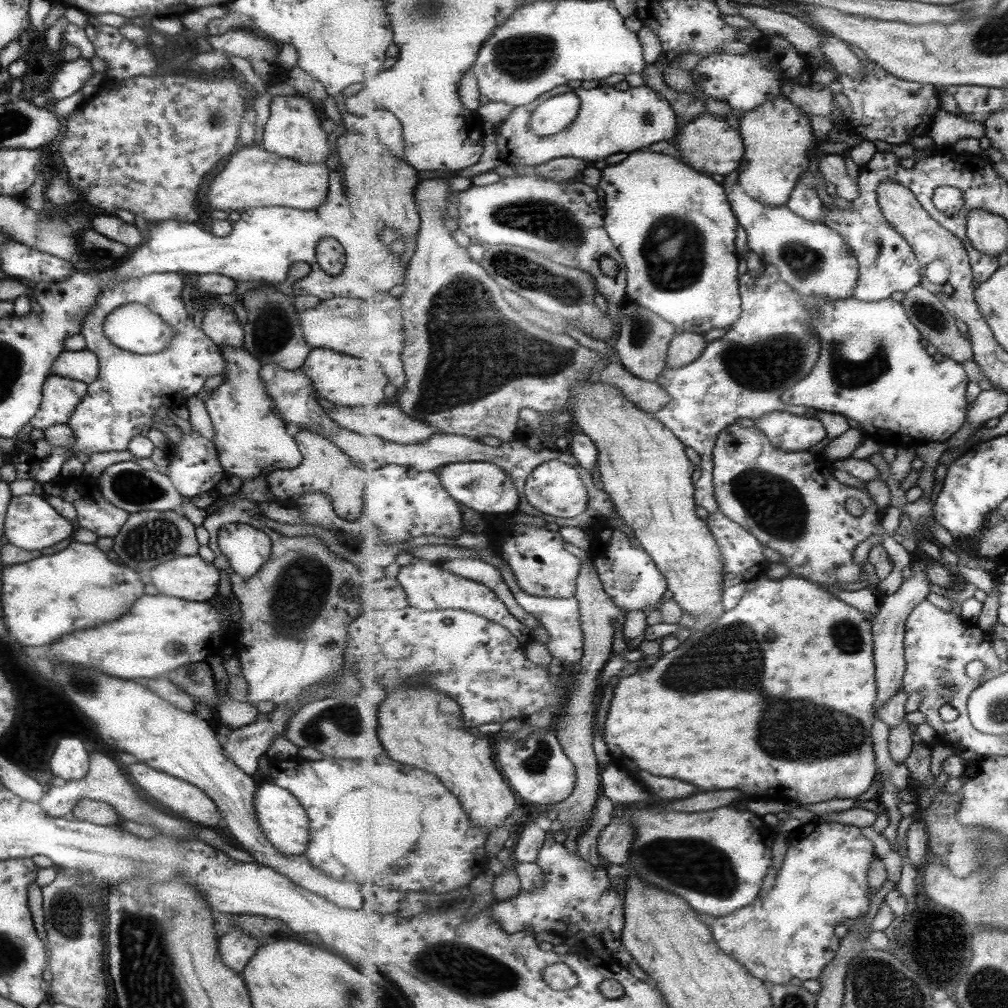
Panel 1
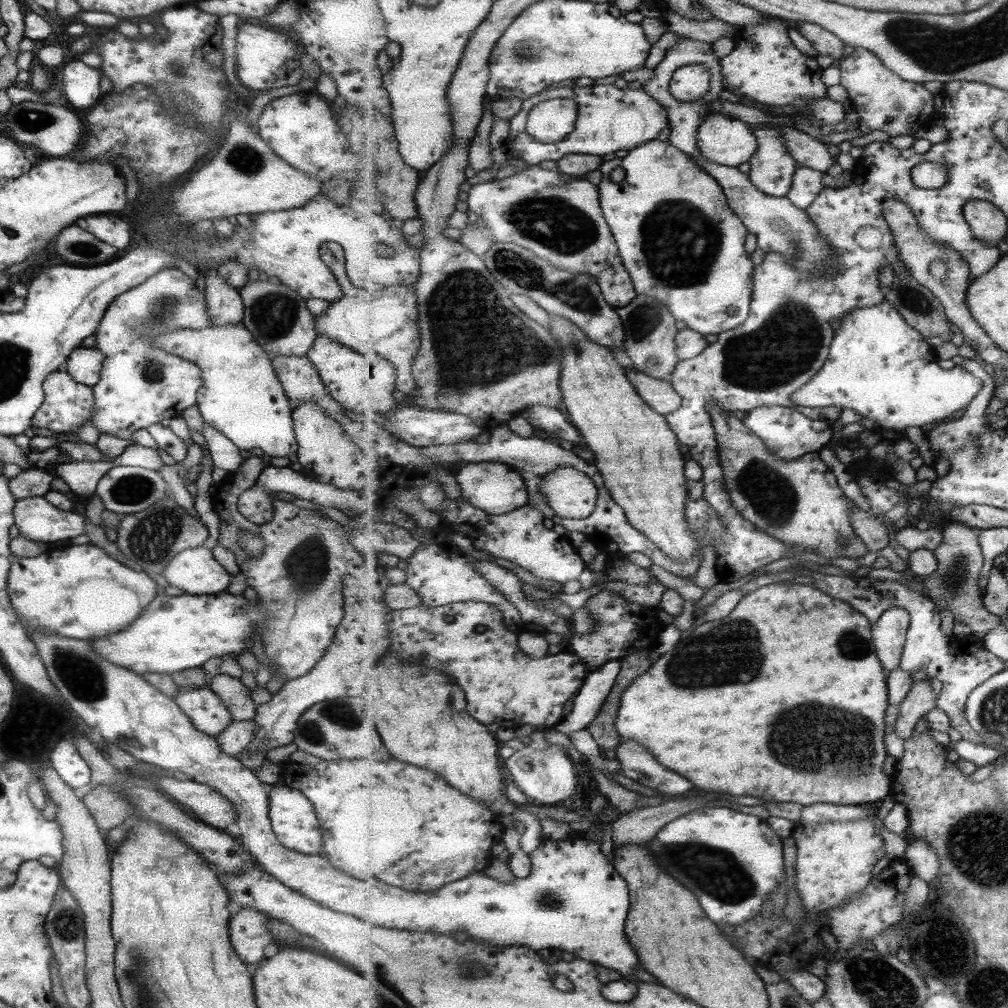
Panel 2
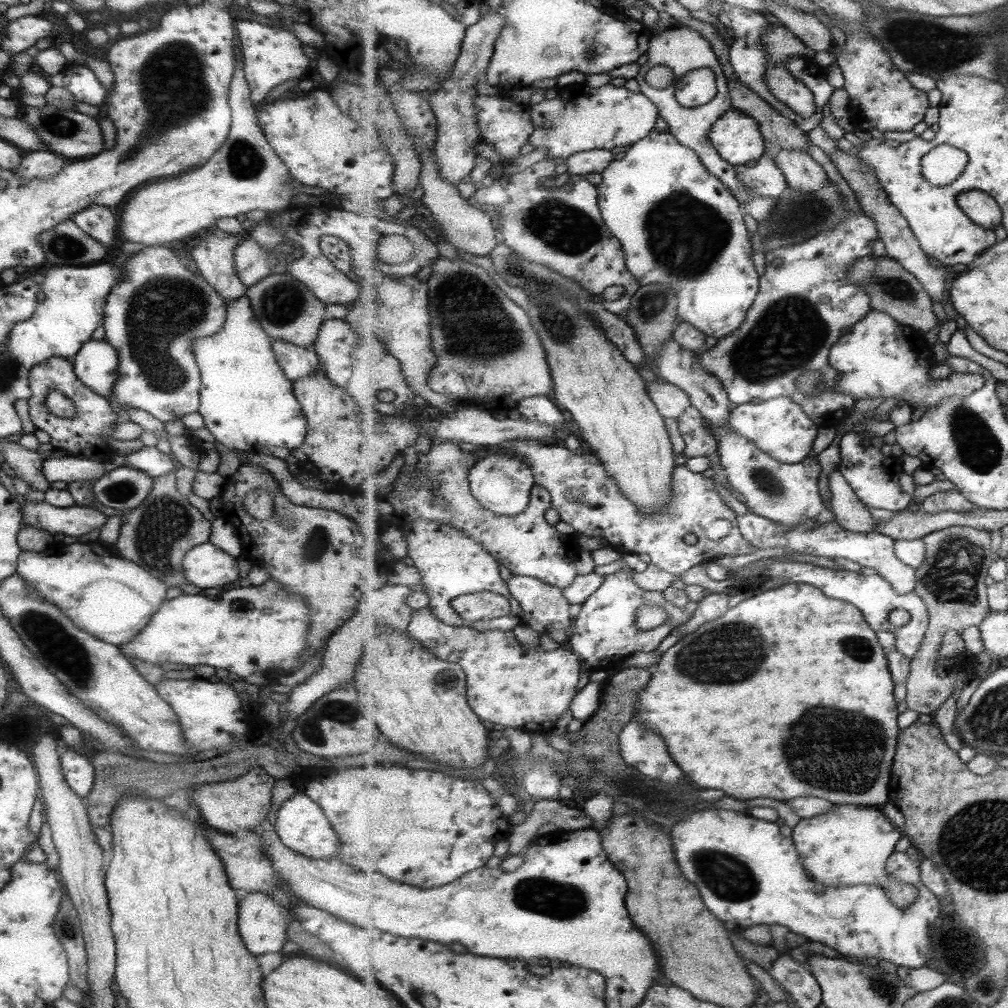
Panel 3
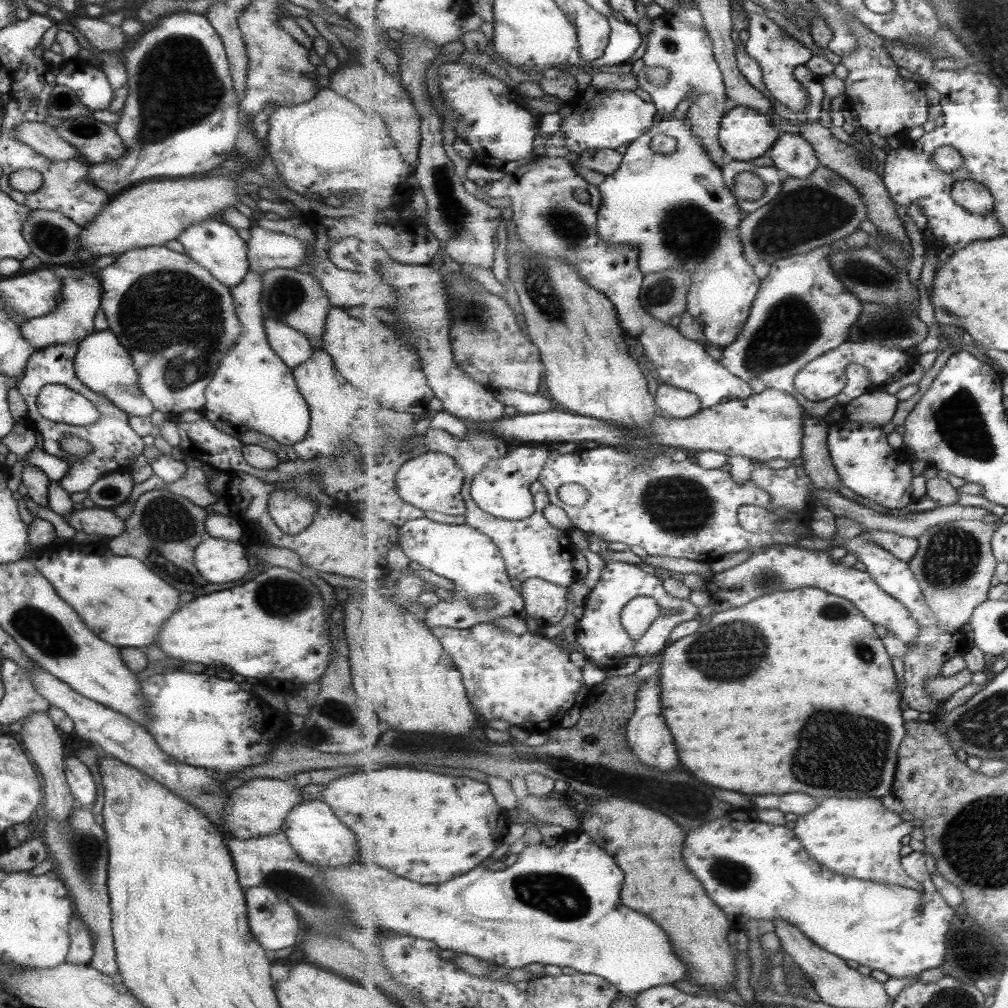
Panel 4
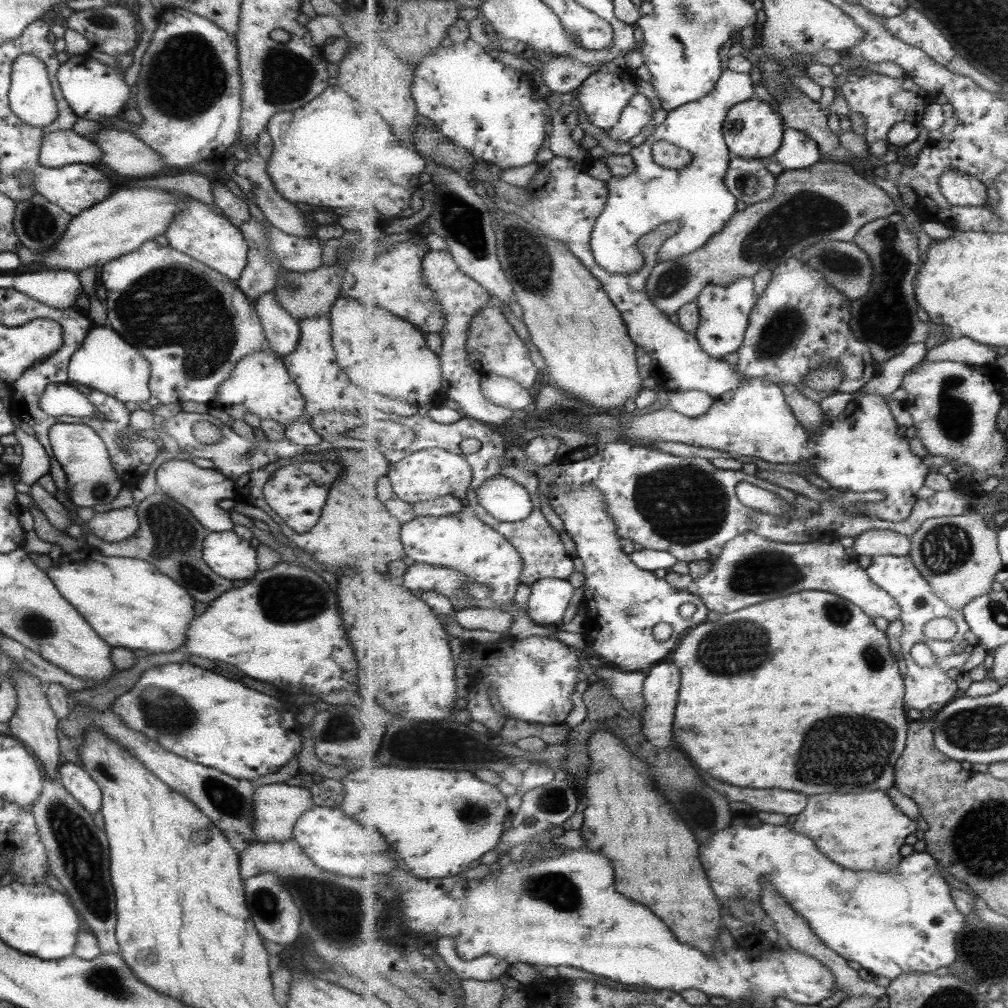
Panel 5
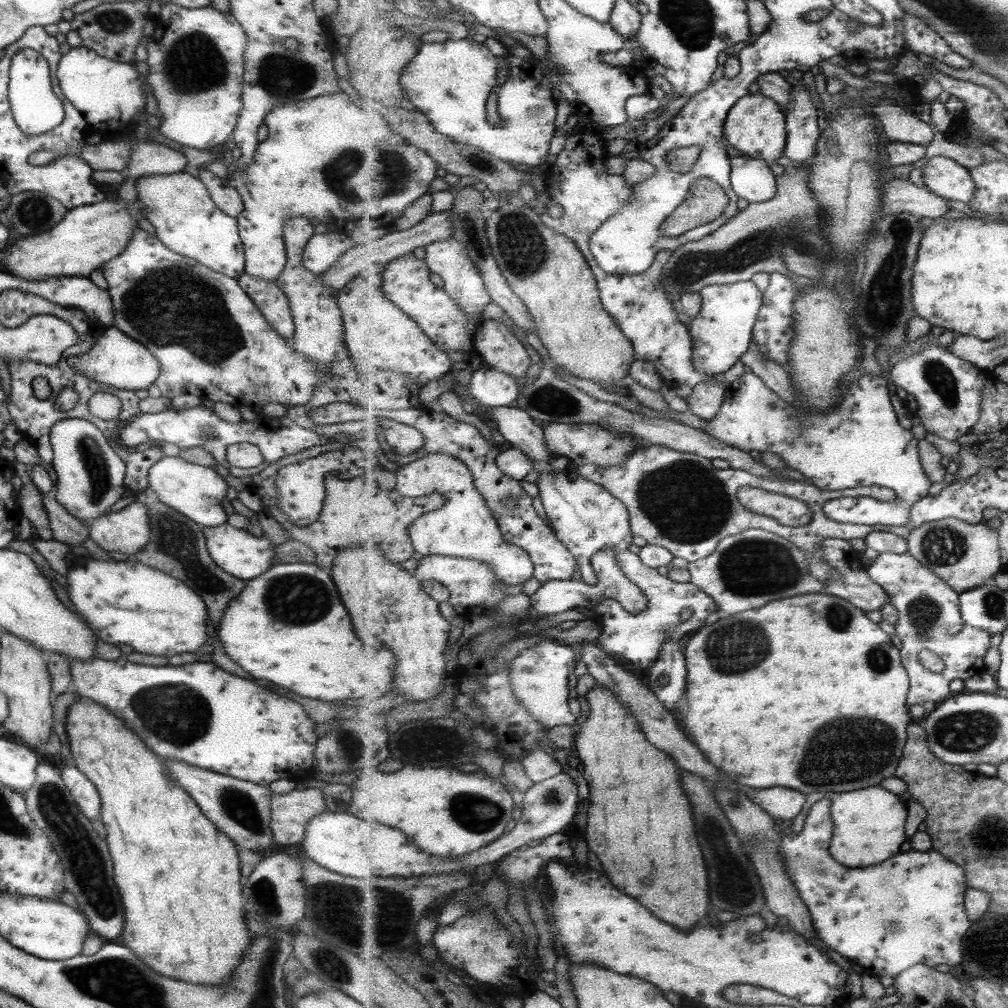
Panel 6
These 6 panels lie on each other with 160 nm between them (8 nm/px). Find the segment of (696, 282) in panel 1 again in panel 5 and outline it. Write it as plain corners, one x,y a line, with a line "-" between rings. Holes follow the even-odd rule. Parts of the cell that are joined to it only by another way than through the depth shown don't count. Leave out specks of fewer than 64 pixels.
732,73
730,76
722,77
716,84
715,90
705,98
679,106
679,108
668,111
667,117
657,125
653,135
639,147
632,147
630,155
634,158
635,172
627,176
612,178
608,181
610,197
605,210
599,216
592,232
592,248
595,259
603,268
609,272
621,272
633,274
644,267
644,256
638,247
639,239
654,231
663,223
677,222
679,229
666,240
660,248
659,256
661,261
678,259
679,256
690,255
693,251
699,251
717,235
725,230
726,224
737,212
739,199
730,191
726,183
727,171
730,167
730,160
733,152
727,146
723,135
723,125
728,112
740,102
755,97
755,88
750,81
749,73
-
665,140
677,144
691,152
693,162
683,170
675,168
663,168
655,162
653,156
653,145
657,141
-
751,277
739,278
731,284
709,284
695,302
700,308
700,324
695,336
704,352
717,359
725,359
738,352
746,340
746,330
750,326
750,316
760,295
755,292

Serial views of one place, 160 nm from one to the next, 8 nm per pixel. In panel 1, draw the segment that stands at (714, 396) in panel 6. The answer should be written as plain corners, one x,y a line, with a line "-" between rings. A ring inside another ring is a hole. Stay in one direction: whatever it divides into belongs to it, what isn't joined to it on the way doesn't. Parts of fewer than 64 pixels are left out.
620,362
608,364
601,372
598,382
617,386
627,396
627,400
651,415
671,403
670,392
667,392
661,384
657,384
657,381
641,380
628,372

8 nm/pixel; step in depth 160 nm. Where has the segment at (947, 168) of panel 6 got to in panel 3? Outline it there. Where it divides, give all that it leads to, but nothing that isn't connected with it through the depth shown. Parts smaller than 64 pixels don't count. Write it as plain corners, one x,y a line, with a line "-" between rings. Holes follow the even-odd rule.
979,190
965,191
958,196
958,203
966,215
979,226
989,230
994,230
999,224
1003,226
1002,208
989,194

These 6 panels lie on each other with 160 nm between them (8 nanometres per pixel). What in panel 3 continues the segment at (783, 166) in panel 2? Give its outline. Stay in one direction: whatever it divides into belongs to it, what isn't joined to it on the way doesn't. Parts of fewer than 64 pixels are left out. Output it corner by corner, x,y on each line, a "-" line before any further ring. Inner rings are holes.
763,155
752,167
737,166
740,179
759,196
780,197
790,184
774,159
775,155

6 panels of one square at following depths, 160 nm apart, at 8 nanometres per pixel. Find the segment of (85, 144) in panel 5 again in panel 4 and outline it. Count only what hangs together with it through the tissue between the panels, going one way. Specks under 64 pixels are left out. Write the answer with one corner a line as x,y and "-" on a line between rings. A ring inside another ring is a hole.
22,122
11,131
17,142
30,146
37,154
61,163
63,160
80,159
78,150
57,136
56,130
45,122

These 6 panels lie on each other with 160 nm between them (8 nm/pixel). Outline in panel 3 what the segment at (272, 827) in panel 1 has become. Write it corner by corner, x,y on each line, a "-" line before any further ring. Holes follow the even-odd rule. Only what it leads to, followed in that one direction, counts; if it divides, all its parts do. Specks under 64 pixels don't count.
299,788
293,794
285,798
276,810
274,832
277,834
281,844
285,845
291,851
297,852
303,856
315,859
333,859
336,858
337,836
333,828
329,826
323,811

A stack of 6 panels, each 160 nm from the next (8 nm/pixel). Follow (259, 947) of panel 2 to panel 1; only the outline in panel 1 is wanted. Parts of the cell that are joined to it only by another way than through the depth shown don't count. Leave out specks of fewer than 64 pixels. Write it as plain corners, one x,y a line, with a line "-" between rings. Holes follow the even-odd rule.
231,927
218,939
219,958
233,970
241,972
247,960
255,954
257,940
239,927

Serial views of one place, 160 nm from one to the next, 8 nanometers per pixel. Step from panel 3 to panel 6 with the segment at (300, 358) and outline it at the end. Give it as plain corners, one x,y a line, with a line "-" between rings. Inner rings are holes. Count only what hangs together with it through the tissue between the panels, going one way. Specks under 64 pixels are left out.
245,272
236,278
239,288
251,299
252,304
259,309
267,324
271,326
283,340
289,341
293,336
290,308
286,296
275,281
263,280
249,276

